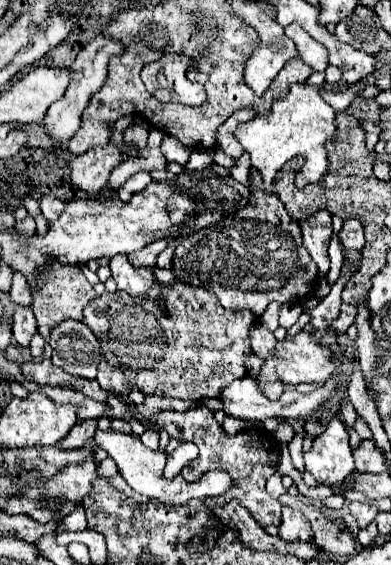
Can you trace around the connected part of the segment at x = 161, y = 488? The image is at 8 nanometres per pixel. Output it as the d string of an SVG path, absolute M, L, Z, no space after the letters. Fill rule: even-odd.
M96 430L96 436L94 436L94 442L96 446L104 448L108 452L108 456L116 462L118 466L118 472L124 476L124 480L128 482L128 486L132 490L136 490L138 494L144 494L148 498L154 498L154 500L160 500L164 504L172 504L172 506L178 506L178 504L186 504L188 500L192 498L198 498L198 500L204 500L208 496L220 496L224 492L228 492L230 488L234 488L234 480L230 478L228 472L224 470L212 470L212 472L206 472L202 474L196 482L186 482L182 478L182 474L176 474L174 478L166 478L164 476L164 466L166 466L166 450L148 450L138 438L134 438L132 434L120 434L116 430L110 430L110 432L102 432L102 430Z

